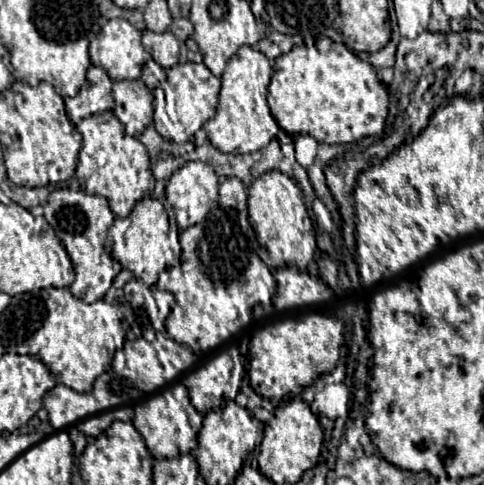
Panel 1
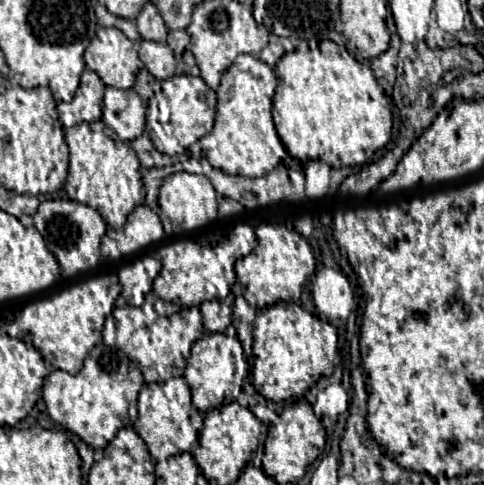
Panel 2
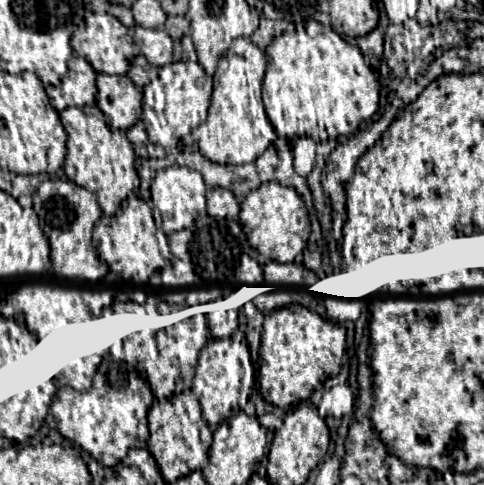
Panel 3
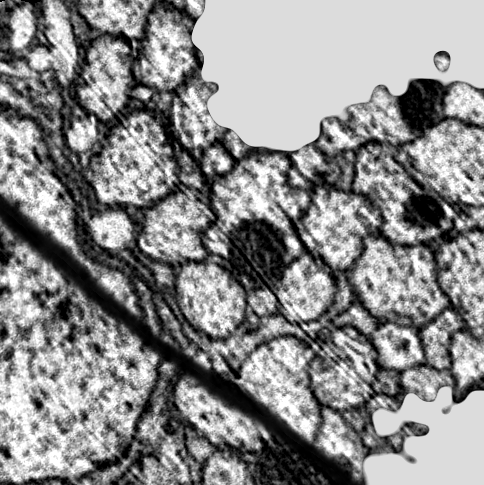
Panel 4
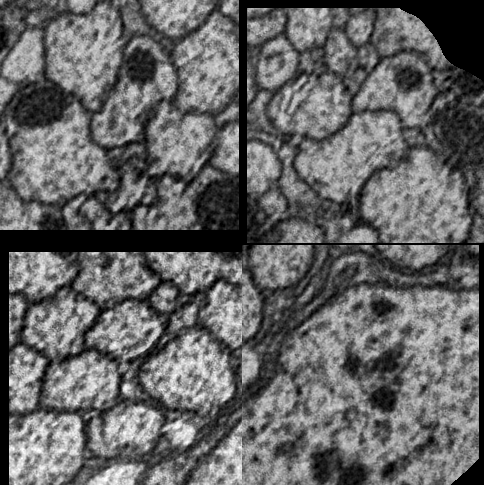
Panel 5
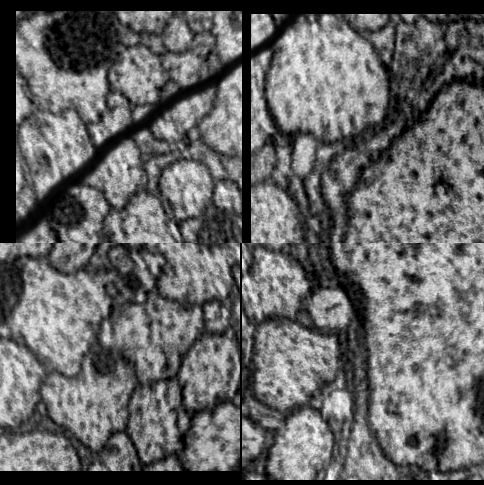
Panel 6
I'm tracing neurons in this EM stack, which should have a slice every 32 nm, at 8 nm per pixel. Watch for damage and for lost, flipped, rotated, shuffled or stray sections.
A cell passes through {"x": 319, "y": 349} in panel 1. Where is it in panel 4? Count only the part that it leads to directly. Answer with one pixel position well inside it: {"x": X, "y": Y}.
{"x": 135, "y": 165}

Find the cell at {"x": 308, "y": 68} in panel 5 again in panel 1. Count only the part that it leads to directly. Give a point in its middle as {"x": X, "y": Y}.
{"x": 153, "y": 75}

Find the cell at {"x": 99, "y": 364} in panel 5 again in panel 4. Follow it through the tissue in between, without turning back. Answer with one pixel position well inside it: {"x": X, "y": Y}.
{"x": 167, "y": 57}

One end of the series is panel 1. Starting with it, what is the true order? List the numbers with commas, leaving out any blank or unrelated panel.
1, 6, 3, 2, 4, 5

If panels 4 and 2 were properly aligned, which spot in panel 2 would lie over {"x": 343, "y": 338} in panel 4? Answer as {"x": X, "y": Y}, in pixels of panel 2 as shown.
{"x": 167, "y": 142}

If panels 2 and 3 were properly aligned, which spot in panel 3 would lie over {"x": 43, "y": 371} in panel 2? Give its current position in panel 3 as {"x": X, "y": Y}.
{"x": 52, "y": 388}

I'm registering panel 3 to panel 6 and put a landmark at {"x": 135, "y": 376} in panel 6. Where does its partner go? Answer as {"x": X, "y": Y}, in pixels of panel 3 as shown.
{"x": 150, "y": 389}

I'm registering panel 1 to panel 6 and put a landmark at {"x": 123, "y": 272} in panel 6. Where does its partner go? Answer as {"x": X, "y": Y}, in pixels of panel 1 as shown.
{"x": 134, "y": 307}

